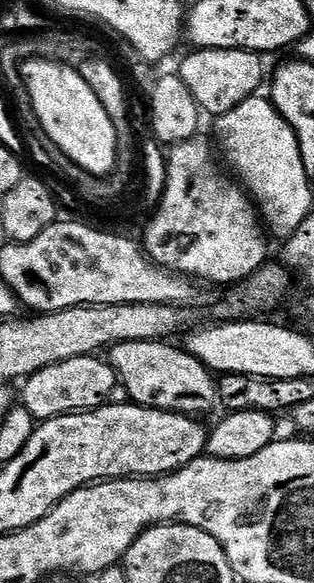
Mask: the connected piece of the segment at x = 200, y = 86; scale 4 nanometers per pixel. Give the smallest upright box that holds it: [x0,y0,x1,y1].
[179,49,265,117]

